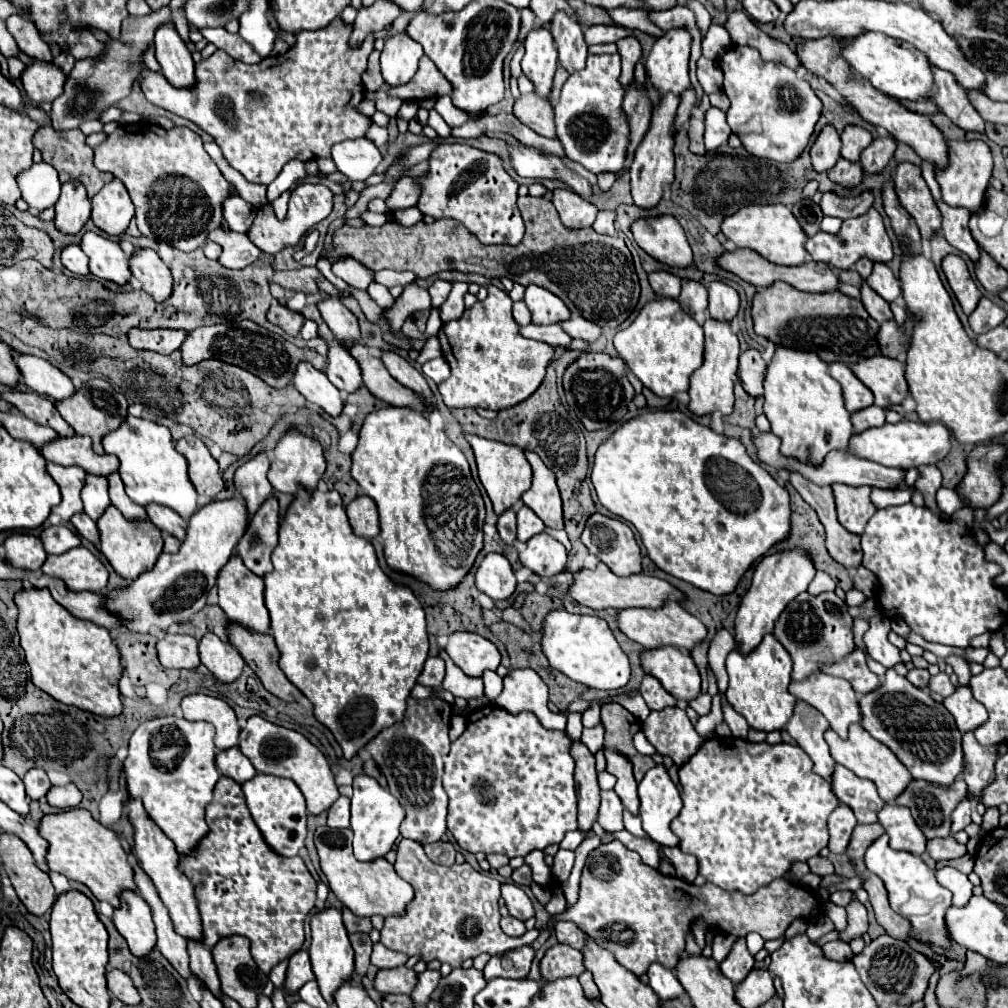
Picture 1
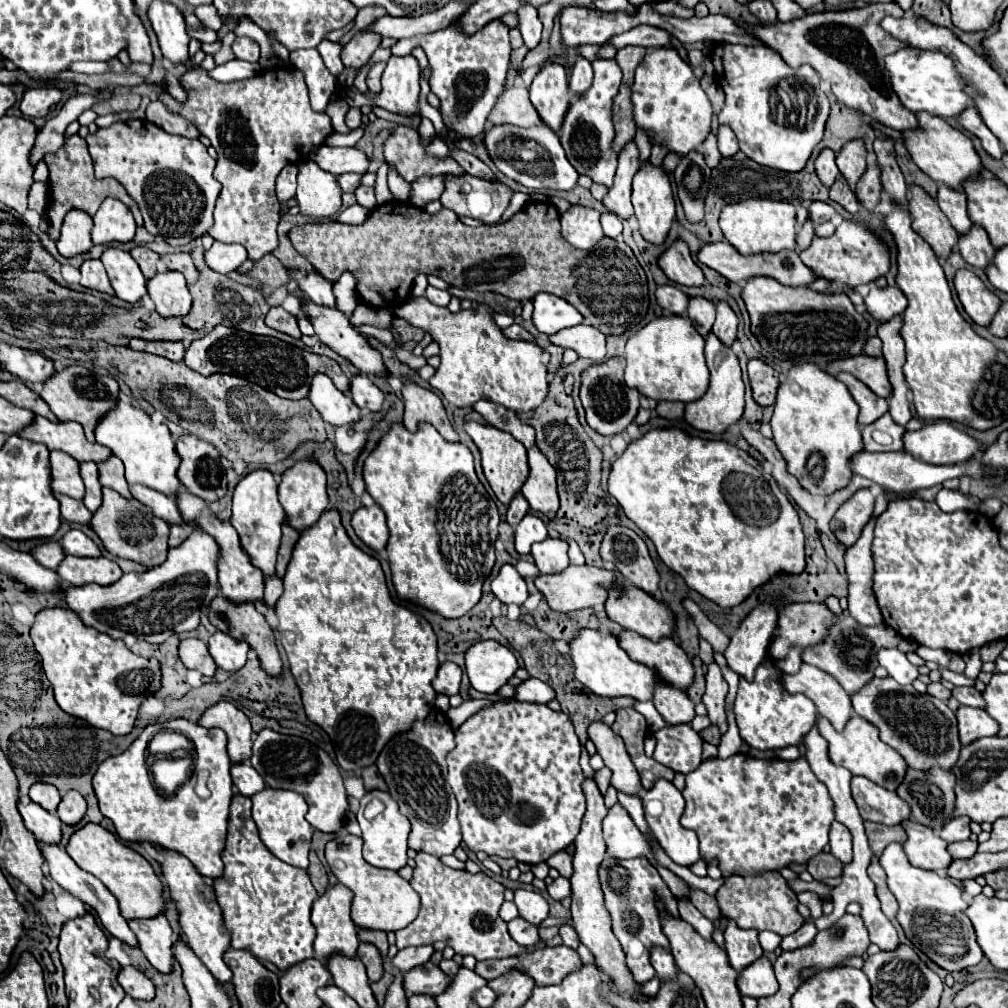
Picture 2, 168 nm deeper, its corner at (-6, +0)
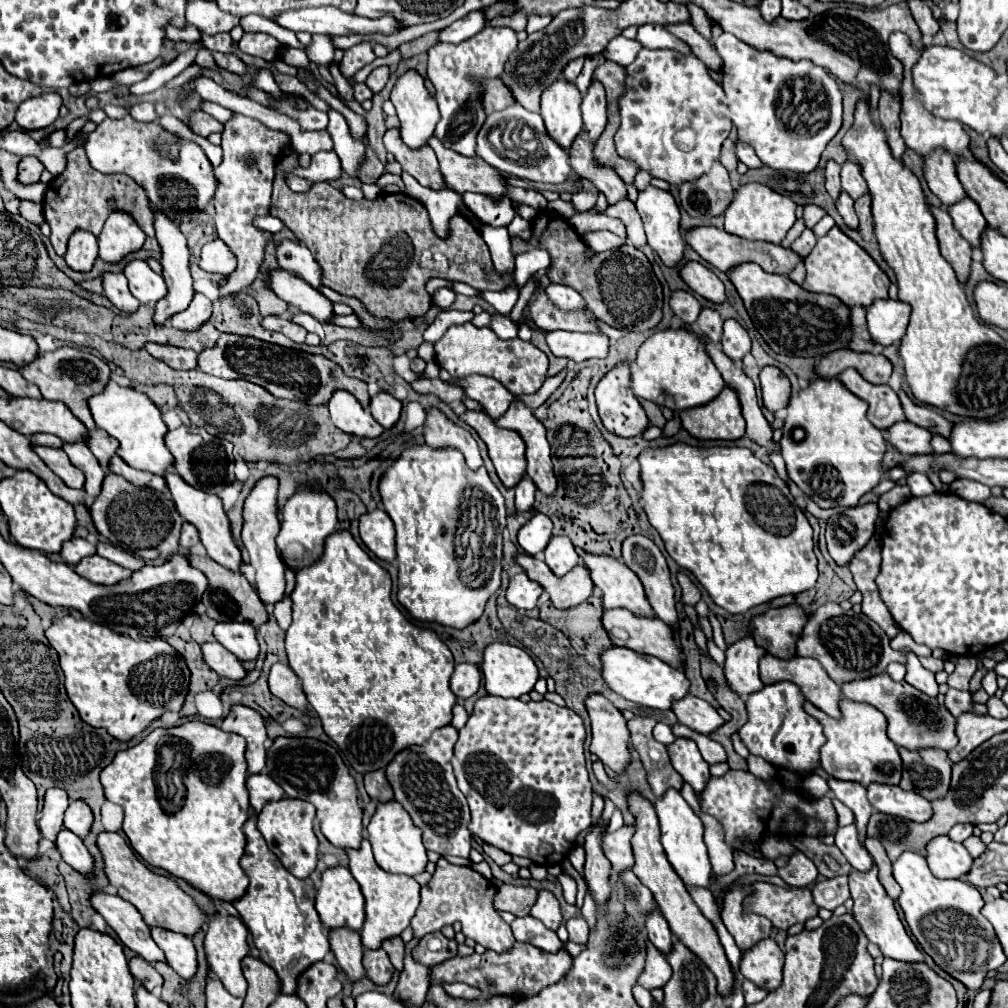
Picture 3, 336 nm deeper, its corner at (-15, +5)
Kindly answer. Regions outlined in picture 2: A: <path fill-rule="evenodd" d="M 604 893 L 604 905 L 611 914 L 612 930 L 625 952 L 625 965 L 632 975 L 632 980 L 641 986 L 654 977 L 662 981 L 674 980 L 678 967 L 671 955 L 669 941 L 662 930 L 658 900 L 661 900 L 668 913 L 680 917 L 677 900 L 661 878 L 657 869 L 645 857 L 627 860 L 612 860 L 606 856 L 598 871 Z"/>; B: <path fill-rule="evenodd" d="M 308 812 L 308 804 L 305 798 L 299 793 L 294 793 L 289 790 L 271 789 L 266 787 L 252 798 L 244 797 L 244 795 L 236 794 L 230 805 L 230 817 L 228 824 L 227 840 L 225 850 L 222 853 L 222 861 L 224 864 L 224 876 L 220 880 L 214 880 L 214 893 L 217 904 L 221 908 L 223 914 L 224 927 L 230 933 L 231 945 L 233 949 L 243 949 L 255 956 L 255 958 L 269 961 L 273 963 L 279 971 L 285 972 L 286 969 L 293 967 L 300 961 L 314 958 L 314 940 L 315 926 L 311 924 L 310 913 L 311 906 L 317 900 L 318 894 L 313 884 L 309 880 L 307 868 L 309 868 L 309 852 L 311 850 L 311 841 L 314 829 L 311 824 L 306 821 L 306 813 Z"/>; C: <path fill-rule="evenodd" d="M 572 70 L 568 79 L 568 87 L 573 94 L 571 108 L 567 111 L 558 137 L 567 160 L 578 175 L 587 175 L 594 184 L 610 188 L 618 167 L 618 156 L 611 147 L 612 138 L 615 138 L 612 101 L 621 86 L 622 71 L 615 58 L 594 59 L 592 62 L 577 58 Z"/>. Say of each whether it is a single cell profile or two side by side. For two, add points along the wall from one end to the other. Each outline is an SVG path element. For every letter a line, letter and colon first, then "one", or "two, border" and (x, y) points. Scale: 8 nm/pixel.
A: two, border (667, 949), (656, 944), (649, 951), (650, 965), (656, 975)
B: two, border (251, 798), (252, 821), (262, 843), (280, 860), (305, 870)
C: two, border (592, 62), (593, 75), (590, 86), (580, 95), (573, 96)

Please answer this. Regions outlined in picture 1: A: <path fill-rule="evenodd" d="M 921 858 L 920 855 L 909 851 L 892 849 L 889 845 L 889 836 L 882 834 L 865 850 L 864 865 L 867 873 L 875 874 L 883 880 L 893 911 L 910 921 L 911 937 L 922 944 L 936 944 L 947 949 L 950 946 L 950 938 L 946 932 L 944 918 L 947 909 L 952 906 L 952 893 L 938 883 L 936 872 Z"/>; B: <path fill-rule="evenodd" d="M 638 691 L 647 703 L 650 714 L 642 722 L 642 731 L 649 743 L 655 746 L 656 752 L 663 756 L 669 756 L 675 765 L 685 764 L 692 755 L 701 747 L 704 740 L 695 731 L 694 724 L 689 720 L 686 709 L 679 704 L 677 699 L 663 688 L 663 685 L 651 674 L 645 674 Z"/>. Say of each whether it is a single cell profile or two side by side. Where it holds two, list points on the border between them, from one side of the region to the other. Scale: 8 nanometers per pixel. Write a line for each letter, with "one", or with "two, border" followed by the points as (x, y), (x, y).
A: one
B: two, border (680, 704), (664, 706), (658, 710), (650, 710)

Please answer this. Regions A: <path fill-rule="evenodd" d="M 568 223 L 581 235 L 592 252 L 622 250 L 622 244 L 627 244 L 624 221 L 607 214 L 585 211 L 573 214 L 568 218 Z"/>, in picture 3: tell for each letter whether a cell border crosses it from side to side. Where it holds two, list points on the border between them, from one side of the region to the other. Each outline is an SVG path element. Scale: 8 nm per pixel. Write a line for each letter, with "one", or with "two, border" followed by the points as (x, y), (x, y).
A: two, border (581, 235), (584, 231), (588, 230), (608, 229), (624, 239)

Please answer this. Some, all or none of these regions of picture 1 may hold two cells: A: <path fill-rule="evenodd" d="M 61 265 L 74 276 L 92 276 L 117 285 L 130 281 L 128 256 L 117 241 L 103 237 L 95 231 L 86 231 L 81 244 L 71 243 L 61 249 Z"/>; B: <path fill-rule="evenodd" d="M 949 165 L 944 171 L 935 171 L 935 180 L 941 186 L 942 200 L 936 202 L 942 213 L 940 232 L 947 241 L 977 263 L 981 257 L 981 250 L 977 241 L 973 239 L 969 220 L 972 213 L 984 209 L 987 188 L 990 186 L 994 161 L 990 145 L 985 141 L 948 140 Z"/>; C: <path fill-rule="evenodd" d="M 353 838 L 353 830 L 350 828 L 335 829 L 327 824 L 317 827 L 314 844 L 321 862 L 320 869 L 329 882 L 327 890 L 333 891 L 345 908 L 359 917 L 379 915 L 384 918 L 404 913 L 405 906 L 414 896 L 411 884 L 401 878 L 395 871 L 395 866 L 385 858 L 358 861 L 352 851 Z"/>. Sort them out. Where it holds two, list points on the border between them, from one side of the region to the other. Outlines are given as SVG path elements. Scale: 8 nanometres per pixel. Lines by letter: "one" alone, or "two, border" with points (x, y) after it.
A: two, border (80, 246), (80, 249), (87, 257), (87, 266), (90, 273)
B: two, border (942, 199), (951, 206), (964, 207), (971, 214)
C: one

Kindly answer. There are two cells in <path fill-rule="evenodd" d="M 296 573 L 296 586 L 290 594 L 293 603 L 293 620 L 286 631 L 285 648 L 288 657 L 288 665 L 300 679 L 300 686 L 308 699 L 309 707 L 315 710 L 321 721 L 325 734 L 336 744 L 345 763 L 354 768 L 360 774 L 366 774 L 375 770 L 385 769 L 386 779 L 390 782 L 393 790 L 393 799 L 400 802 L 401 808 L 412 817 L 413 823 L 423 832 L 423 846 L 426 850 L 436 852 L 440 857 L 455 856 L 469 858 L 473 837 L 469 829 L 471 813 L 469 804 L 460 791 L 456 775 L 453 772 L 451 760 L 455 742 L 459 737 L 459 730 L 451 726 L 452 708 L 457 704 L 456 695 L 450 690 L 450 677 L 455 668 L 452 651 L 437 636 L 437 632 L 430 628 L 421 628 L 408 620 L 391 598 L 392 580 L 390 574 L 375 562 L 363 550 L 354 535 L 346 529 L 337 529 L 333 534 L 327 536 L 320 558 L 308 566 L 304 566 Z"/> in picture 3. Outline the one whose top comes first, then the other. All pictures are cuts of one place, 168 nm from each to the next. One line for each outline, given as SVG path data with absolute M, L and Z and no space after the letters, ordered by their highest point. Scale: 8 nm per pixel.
M337 529L333 534L327 536L320 558L308 566L304 566L296 573L296 586L290 594L293 603L293 620L286 631L285 648L288 657L288 665L300 679L300 686L308 699L309 707L315 710L321 721L325 734L336 744L345 763L354 768L360 774L366 774L375 770L387 768L394 755L411 745L424 744L436 729L451 724L452 708L457 704L456 695L450 690L450 677L455 668L455 661L452 651L444 644L444 641L437 636L437 632L430 628L421 628L408 620L391 598L392 580L390 574L375 562L363 550L354 535L346 529Z
M451 724L436 729L424 744L411 745L411 747L405 748L405 751L395 754L394 759L385 768L385 774L393 790L393 799L400 802L401 808L408 812L412 817L413 823L423 832L423 846L426 847L426 850L433 850L440 857L459 856L468 859L470 850L473 848L471 844L473 834L469 829L471 813L466 796L460 791L451 764L454 745L458 737L459 730L451 726Z

